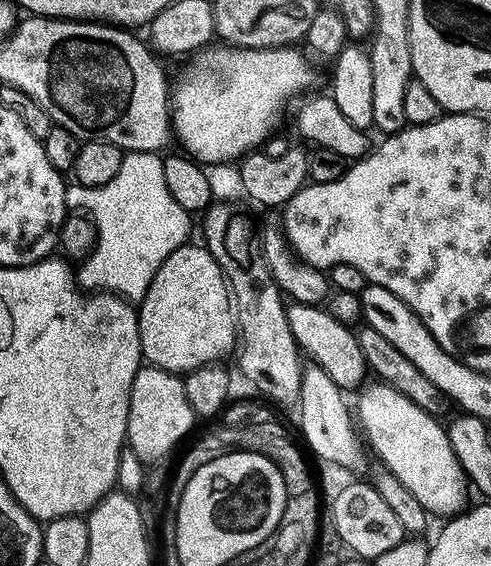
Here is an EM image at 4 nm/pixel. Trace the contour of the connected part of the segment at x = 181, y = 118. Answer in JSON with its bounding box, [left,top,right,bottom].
[170,44,316,163]

